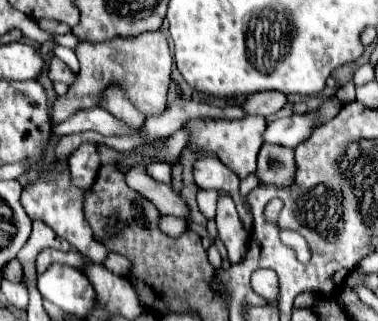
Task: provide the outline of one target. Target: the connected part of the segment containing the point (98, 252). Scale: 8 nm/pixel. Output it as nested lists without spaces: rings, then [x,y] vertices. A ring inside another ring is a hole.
[[[51,165],[45,167],[45,171],[37,179],[33,179],[29,187],[23,189],[21,205],[25,207],[25,211],[31,219],[45,221],[59,237],[67,239],[79,253],[87,255],[89,259],[93,259],[97,263],[103,263],[103,259],[107,255],[107,249],[93,237],[93,231],[83,217],[83,193],[85,193],[85,189],[79,189],[79,187],[71,185],[69,171],[65,171],[61,175],[51,175],[47,179],[49,171],[51,171]]]

